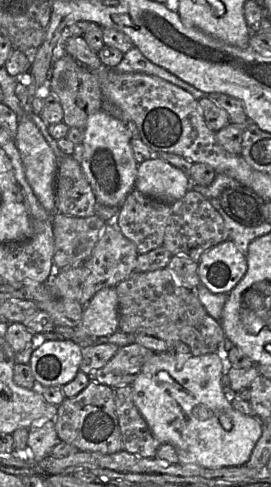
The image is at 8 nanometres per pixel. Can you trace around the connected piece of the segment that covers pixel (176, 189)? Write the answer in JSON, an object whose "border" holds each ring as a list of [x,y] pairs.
{"border":[[[149,159],[138,164],[135,188],[148,197],[172,204],[191,189],[191,179],[165,160]]]}

